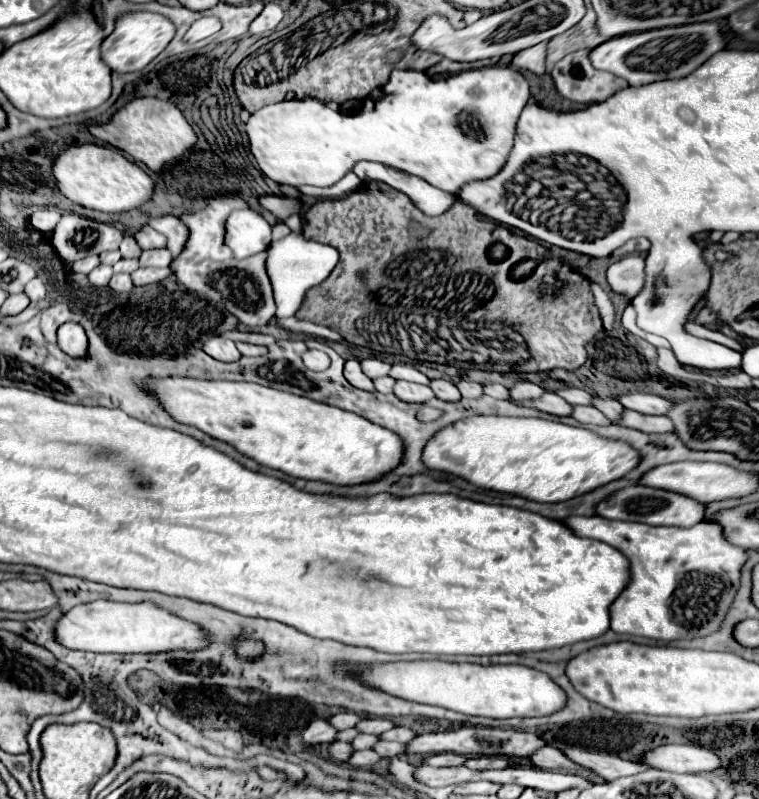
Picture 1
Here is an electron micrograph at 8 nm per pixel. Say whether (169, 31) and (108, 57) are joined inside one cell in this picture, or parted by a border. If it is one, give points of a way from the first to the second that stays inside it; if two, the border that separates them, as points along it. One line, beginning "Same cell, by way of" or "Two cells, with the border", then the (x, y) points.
Same cell, by way of (156, 41)

